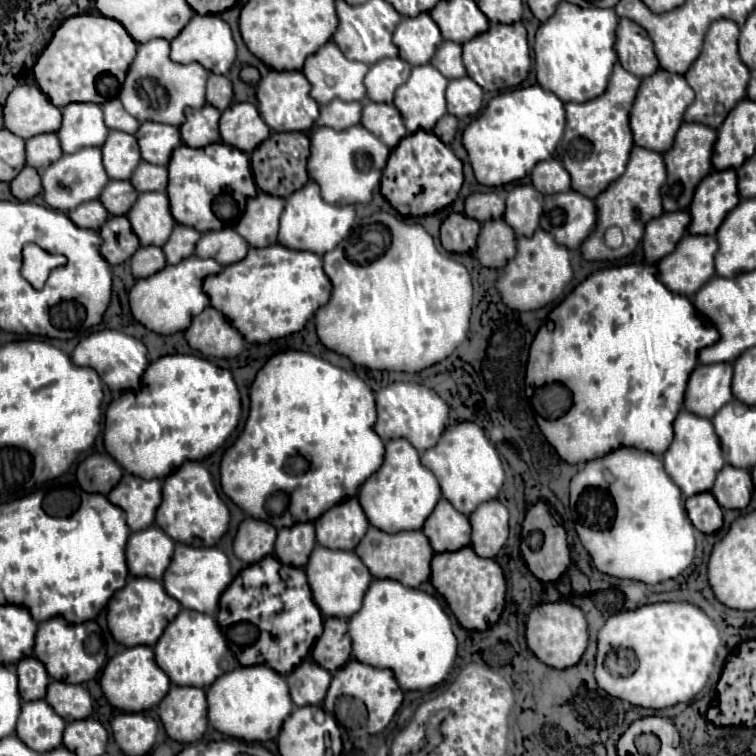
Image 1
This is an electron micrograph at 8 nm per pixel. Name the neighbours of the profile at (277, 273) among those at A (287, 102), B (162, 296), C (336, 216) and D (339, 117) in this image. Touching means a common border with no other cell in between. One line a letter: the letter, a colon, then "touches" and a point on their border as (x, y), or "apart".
A: apart
B: touches (203, 281)
C: touches (299, 249)
D: apart

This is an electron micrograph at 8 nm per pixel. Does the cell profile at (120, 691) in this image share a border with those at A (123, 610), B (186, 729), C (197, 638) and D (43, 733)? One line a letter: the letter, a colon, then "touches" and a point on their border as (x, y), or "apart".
A: touches (137, 645)
B: touches (164, 696)
C: touches (160, 666)
D: apart

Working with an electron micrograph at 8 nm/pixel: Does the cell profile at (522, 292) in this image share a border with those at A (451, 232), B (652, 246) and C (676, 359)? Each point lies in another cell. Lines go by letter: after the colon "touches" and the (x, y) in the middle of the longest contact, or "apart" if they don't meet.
A: apart
B: apart
C: touches (557, 301)

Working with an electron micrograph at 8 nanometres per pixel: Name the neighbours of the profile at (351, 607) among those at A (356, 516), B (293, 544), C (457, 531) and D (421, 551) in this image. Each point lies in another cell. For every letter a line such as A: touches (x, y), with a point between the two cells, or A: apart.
A: touches (334, 549)
B: touches (309, 556)
C: apart
D: touches (363, 562)

